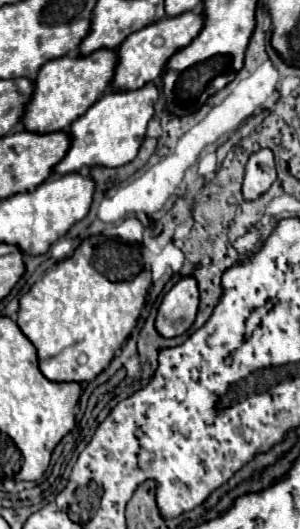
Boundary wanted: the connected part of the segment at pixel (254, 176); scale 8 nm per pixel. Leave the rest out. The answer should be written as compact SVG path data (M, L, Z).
M262 148L250 154L242 180L242 194L246 200L256 200L262 196L276 180L274 154L270 148Z

